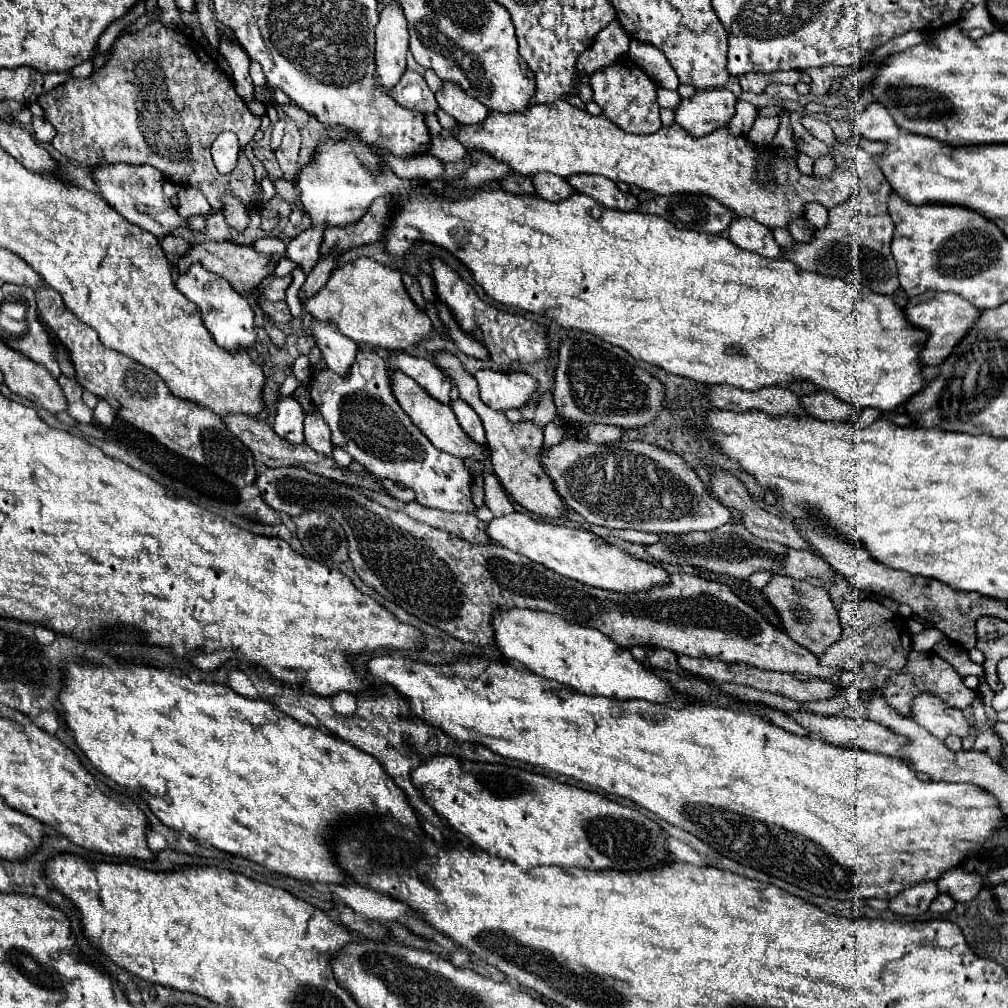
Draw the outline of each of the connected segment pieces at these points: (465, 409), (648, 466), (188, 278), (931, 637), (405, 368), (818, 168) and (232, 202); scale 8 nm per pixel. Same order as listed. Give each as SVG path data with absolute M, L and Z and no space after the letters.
M460 397L454 399L450 405L452 405L452 409L454 409L454 413L456 413L462 429L468 433L468 437L472 437L478 443L486 443L484 427L482 427L480 417L476 415L476 411L472 411L472 407L468 407L468 403L462 403Z
M562 439L560 445L540 449L540 463L546 475L554 481L554 487L564 503L578 515L582 515L590 525L682 535L692 531L714 531L716 527L728 523L732 517L732 513L718 499L708 495L704 483L680 455L668 453L656 445L648 445L642 441L618 441L600 445L590 441Z
M194 263L186 269L186 273L178 273L174 267L174 285L176 289L190 299L192 303L196 303L202 311L202 319L206 329L212 333L214 341L228 349L228 351L236 351L236 349L244 349L248 351L254 343L256 343L256 331L254 331L254 311L248 303L246 297L242 297L240 293L236 293L230 283L226 279L220 279L220 275L212 275L210 271L206 271L200 263Z
M934 627L924 629L922 633L912 635L912 649L914 649L914 643L916 643L916 651L932 651L932 647L940 639L944 639L944 633L940 633L938 629L934 629Z
M390 353L388 365L392 371L402 371L404 375L412 377L420 387L424 387L440 403L446 403L446 405L450 403L450 381L436 367L434 361L424 357L414 357L408 353Z
M831 155L821 156L814 163L813 172L818 177L830 175L834 170L835 163Z
M226 195L224 199L224 215L226 215L226 223L238 231L242 231L248 225L248 209L244 207L244 203L240 203L238 197Z

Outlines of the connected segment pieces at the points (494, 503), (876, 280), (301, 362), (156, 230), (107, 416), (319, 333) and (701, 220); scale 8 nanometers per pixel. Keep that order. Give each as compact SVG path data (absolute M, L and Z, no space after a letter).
M482 473L484 477L484 505L494 513L494 517L504 517L514 511L508 495L504 493L500 481L492 473Z
M870 157L868 161L856 161L854 173L858 177L858 187L844 203L830 209L828 225L818 229L810 243L796 243L794 249L784 253L802 269L862 283L882 295L894 295L900 283L896 263L890 253L894 223L886 207L886 199L892 193L892 187L888 187L884 173L880 167L876 167L876 157Z
M300 355L300 357L296 359L296 363L294 363L294 375L298 377L298 381L300 381L302 385L308 385L308 381L310 381L310 377L312 377L308 355Z
M104 165L104 167L96 167L94 171L94 179L100 187L100 195L130 223L150 231L156 239L164 239L170 231L174 231L176 227L188 227L188 221L182 219L174 205L164 197L162 193L162 183L164 183L164 175L150 167L150 165Z
M96 405L94 417L102 427L112 427L114 425L114 411L110 405Z
M312 319L310 329L328 369L336 371L338 375L346 375L356 359L358 345L346 335L342 335L334 323Z
M706 195L654 197L648 203L640 203L636 211L664 217L666 221L670 221L680 229L706 231L706 233L726 231L730 225L730 217L734 217L732 211L728 211L716 199Z

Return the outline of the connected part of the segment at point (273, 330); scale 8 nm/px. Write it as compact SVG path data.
M266 321L264 329L268 331L268 335L270 335L270 339L272 339L272 343L274 343L276 347L284 347L284 343L286 343L286 335L284 335L284 331L280 331L272 321Z

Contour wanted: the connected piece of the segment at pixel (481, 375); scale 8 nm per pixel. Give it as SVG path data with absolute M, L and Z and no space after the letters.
M480 369L476 373L476 381L482 401L496 411L522 409L528 401L534 401L532 393L536 391L536 381L526 373Z

